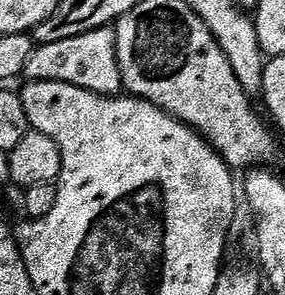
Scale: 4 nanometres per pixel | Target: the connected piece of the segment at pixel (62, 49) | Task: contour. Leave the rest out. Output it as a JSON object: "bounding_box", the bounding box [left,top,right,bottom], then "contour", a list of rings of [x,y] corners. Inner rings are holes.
{"bounding_box":[25,27,123,97],"contour":[[[107,27],[64,39],[60,43],[38,45],[26,64],[25,76],[30,79],[63,81],[76,87],[84,87],[101,97],[116,97],[123,92],[122,76],[118,66],[116,35],[114,29]]]}

